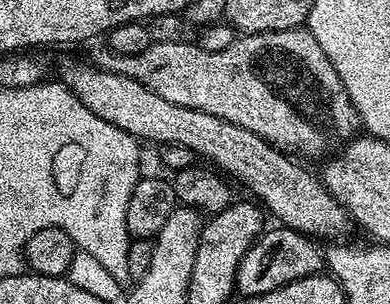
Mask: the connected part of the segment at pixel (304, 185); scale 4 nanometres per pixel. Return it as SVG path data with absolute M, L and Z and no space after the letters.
M77 59L63 60L59 79L72 95L83 105L87 105L87 109L91 109L91 113L95 113L95 117L103 117L103 121L123 129L134 139L150 139L156 145L187 145L194 156L201 158L202 155L203 158L210 159L205 161L230 180L238 179L255 195L253 197L260 206L277 218L274 220L280 226L318 240L333 239L329 241L340 240L337 238L347 234L349 227L351 228L349 212L339 205L339 201L335 201L335 197L331 197L331 193L314 172L312 175L307 168L297 164L300 162L296 158L278 151L255 133L211 113L163 101L163 97L139 85L139 81L131 81L131 77L126 75L104 71L102 67L95 67L89 61L80 63Z

